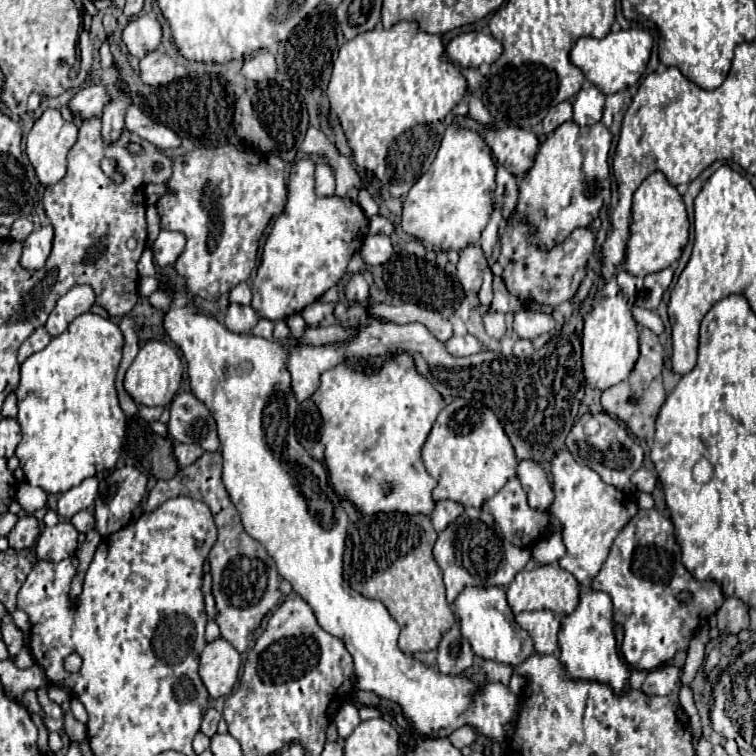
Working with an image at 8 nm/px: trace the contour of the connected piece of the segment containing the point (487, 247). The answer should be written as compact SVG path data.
M496 207L494 209L494 213L492 213L492 217L490 217L490 223L486 225L486 229L482 231L482 237L480 237L480 247L482 247L482 251L484 251L484 257L490 261L490 257L492 257L492 249L494 249L494 245L496 245L496 241L498 241L498 223L502 221L502 215L500 215L500 209Z

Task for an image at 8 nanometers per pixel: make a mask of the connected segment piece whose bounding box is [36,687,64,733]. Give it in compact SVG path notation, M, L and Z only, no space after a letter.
M40 687L36 695L38 695L40 707L42 707L42 711L44 711L44 723L46 723L48 731L62 733L62 731L64 731L64 713L62 713L60 705L48 699L48 691L46 691L46 687Z

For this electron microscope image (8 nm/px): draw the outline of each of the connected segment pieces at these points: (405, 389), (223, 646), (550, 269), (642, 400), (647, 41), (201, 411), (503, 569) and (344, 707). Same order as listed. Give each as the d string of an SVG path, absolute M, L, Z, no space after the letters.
M396 355L384 361L380 369L350 369L346 363L322 373L320 387L316 391L316 407L322 415L320 441L324 443L324 465L330 475L330 483L338 495L350 499L364 515L374 513L422 513L430 515L434 507L432 489L434 477L428 475L420 459L420 449L438 417L444 409L440 393L414 369L410 355Z
M224 639L210 641L200 657L200 677L210 697L224 697L239 681L242 668L240 653Z
M508 219L506 231L502 233L502 249L498 263L504 267L502 279L506 289L526 301L526 293L538 293L540 303L548 303L552 307L570 301L578 291L582 279L586 277L586 265L594 255L594 233L590 229L576 229L564 243L556 245L550 251L542 251L528 241L528 227L522 219Z
M640 327L640 357L634 365L634 369L630 371L630 375L620 381L618 385L606 389L602 393L602 407L606 413L610 413L612 417L620 419L622 423L626 423L626 427L630 429L632 435L652 441L654 437L654 423L656 417L664 405L666 393L662 387L662 367L664 367L664 349L658 341L658 337L646 329Z
M628 29L618 33L608 33L604 39L582 37L570 51L570 61L582 69L584 77L598 87L604 95L612 95L636 85L646 69L652 49L652 37L642 29Z
M178 393L170 405L170 437L180 443L198 443L206 451L218 449L216 421L208 407L192 393Z
M468 507L444 531L440 531L438 541L434 545L434 561L442 571L442 581L450 605L466 585L508 587L510 581L516 577L516 573L524 569L528 559L530 559L528 549L518 549L510 545L510 541L506 541L498 533L494 519L482 509L474 509L474 507Z
M350 701L342 703L340 709L338 709L338 713L336 713L336 717L334 717L334 723L336 723L336 727L338 727L340 739L346 739L346 737L358 727L360 721L362 721L362 719L360 719L360 715L358 715L358 707L356 707L354 703L350 703Z

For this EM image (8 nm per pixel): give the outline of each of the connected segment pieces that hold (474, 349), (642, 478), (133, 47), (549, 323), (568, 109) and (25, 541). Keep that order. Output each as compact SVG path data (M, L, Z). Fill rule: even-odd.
M464 335L464 337L452 337L446 343L446 351L454 357L466 357L466 355L474 355L482 351L482 345L476 337L472 335Z
M646 467L638 469L634 475L632 475L632 483L638 487L638 491L644 491L644 493L652 493L654 487L656 487L656 473L648 471Z
M138 15L126 23L126 27L120 33L120 39L130 55L142 59L146 53L154 51L160 45L162 29L156 17Z
M530 309L514 313L514 331L520 339L536 339L538 335L550 333L554 329L554 317Z
M562 101L554 107L550 107L550 111L546 113L542 125L544 125L544 133L552 133L558 125L562 125L564 121L570 121L572 119L572 105L568 101Z
M26 515L18 521L18 525L10 531L8 535L8 543L12 549L16 551L22 551L22 549L28 549L30 545L36 543L38 539L38 533L40 533L40 525L36 521L34 515Z

